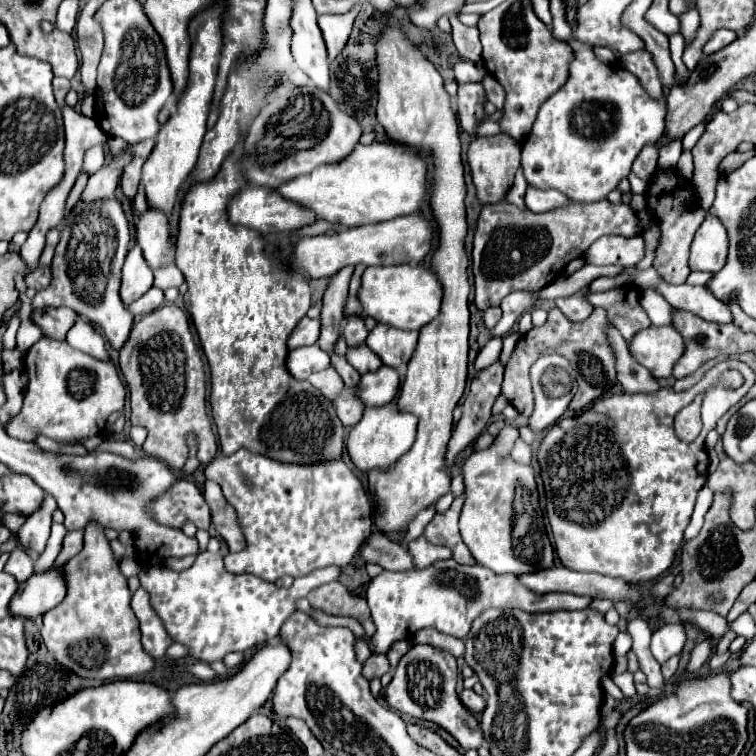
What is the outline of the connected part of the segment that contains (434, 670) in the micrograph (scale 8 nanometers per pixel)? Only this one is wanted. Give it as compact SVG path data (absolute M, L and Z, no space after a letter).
M415 645L401 657L393 681L385 691L385 699L395 711L439 723L461 743L463 749L479 749L483 745L483 731L479 729L477 717L461 705L455 687L457 659L445 649L437 649L431 645Z

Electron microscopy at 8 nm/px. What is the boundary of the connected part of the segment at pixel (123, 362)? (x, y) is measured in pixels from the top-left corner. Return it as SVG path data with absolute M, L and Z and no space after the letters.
M163 305L149 315L145 315L141 321L133 325L133 331L129 335L129 341L125 343L121 355L119 355L119 367L129 387L129 399L131 399L131 423L141 425L149 431L147 441L143 443L143 451L147 455L153 455L161 461L165 461L171 469L181 469L187 461L187 435L197 435L197 449L199 449L199 461L201 465L209 465L211 459L217 453L217 439L211 429L211 421L207 417L207 403L205 403L205 369L201 355L197 351L197 345L193 341L189 315L179 309L177 305Z

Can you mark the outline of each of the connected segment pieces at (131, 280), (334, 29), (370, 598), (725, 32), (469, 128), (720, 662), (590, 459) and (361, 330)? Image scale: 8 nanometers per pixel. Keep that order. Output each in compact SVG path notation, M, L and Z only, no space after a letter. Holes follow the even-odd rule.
M135 245L129 249L125 265L123 265L123 283L121 283L121 299L125 305L139 299L153 285L153 271L143 259L141 247Z
M359 5L353 7L345 15L321 15L319 17L319 27L323 31L323 37L325 37L325 43L327 43L327 51L329 51L329 59L331 61L347 45L347 39L351 35L351 27L353 27L353 21L355 21L357 13L359 13Z
M443 559L443 561L435 561L433 565L425 567L425 569L411 569L411 571L403 571L403 573L393 573L393 571L383 571L379 577L371 579L367 585L367 603L371 607L371 615L373 621L377 625L377 633L373 635L373 645L377 647L377 653L387 653L389 647L399 641L399 639L407 639L407 633L415 633L419 629L425 627L433 627L439 633L457 637L457 639L465 639L467 631L471 629L471 623L487 609L491 607L503 607L503 609L523 609L527 613L543 613L543 611L559 611L559 609L585 609L591 603L591 597L579 597L579 595L563 595L563 593L547 593L547 595L539 595L529 591L527 587L523 587L519 583L519 579L515 575L495 575L491 569L483 567L483 565L459 565L455 559Z
M719 29L713 33L713 37L707 41L707 45L703 47L703 53L705 55L711 55L723 47L727 47L729 43L733 43L737 39L737 33L735 31L729 31L729 29Z
M463 83L463 85L459 85L457 117L459 117L459 123L461 123L463 131L467 131L471 137L475 135L477 127L483 121L485 101L487 101L487 97L485 97L485 89L483 89L481 83Z
M713 651L713 655L711 655L709 661L707 661L707 669L711 669L711 671L721 669L721 667L727 663L729 657L731 657L731 651L727 651L727 653L717 653L717 651Z
M723 361L723 363L717 363L703 379L701 383L697 383L695 387L687 389L687 391L673 391L671 387L669 389L661 389L657 391L655 395L617 395L617 393L605 393L601 399L605 403L605 415L599 413L599 409L589 409L585 411L583 415L579 417L571 417L569 419L569 429L561 427L559 423L553 425L549 429L549 433L545 435L541 447L539 447L539 453L537 453L537 459L539 459L539 465L541 465L541 479L543 479L543 485L545 485L545 493L547 493L547 517L549 517L549 523L551 523L551 529L553 529L553 537L555 537L555 547L557 547L557 557L561 559L561 563L565 567L571 567L575 571L593 571L593 573L601 573L601 575L609 575L609 577L621 577L629 583L643 583L643 581L651 581L651 579L657 579L663 571L667 571L671 567L671 563L675 561L675 553L677 549L681 547L681 541L683 541L683 531L685 527L689 525L689 519L691 519L691 513L693 513L693 505L695 505L695 499L697 499L697 493L699 489L705 485L707 481L707 467L709 467L709 455L707 455L707 449L705 449L705 435L715 427L715 423L729 411L729 407L733 407L749 389L751 385L755 383L755 373L745 365L745 363L739 363L739 361ZM727 369L737 369L741 375L743 375L743 385L737 387L737 389L729 389L729 387L723 387L719 383L721 379L721 373L727 371ZM697 393L705 393L703 397L703 403L701 403L701 421L703 421L703 429L699 433L699 437L693 441L693 443L683 443L681 439L677 439L677 435L673 433L673 417L683 409L687 407Z
M349 315L345 319L345 325L343 325L343 337L347 341L349 347L359 347L365 343L367 339L367 327L365 327L365 321L363 317L357 317L357 315Z

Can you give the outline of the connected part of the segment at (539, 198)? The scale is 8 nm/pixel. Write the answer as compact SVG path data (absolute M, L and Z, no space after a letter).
M527 187L525 193L525 205L527 209L535 211L535 213L543 213L543 211L551 211L553 207L561 207L567 203L567 197L561 191L555 189L537 189L537 187Z

